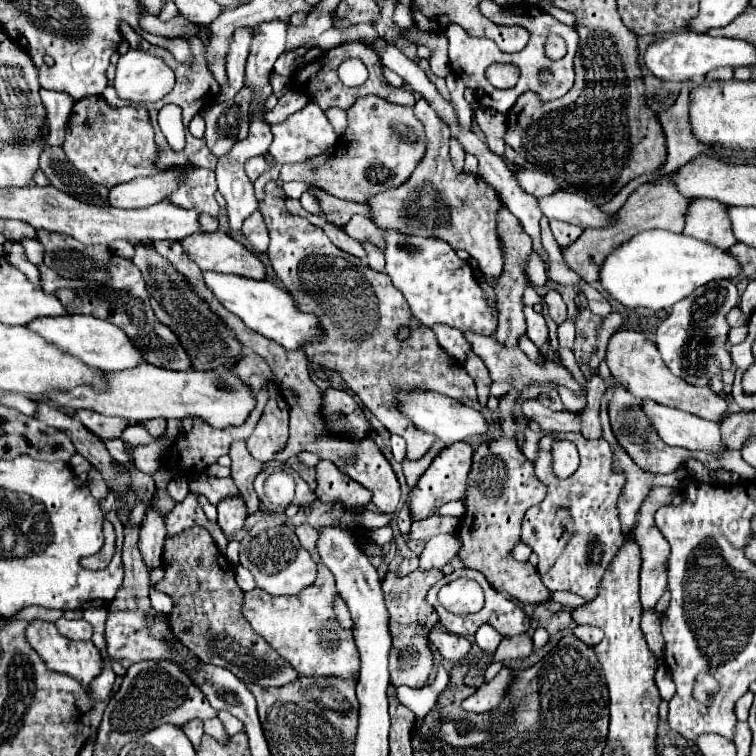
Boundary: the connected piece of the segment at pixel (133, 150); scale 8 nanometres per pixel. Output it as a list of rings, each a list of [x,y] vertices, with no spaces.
[[[102,96],[82,98],[74,102],[62,150],[80,172],[106,188],[130,182],[136,176],[152,176],[164,172],[156,166],[158,144],[154,140],[148,110],[134,106],[112,108]]]

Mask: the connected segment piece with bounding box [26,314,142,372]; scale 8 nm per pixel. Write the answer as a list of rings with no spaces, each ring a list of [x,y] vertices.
[[[64,314],[58,318],[36,318],[34,322],[28,322],[26,328],[38,332],[42,338],[46,338],[46,342],[58,346],[58,350],[80,358],[82,362],[86,362],[86,366],[96,366],[96,370],[116,372],[116,370],[132,368],[138,362],[142,362],[140,352],[132,346],[132,342],[118,326],[94,316]]]

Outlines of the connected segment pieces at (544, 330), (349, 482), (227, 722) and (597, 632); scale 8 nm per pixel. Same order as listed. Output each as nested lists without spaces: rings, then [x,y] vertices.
[[[524,308],[524,314],[526,314],[526,324],[528,324],[528,338],[536,344],[536,346],[542,346],[548,338],[548,326],[546,326],[546,320],[542,314],[536,314],[532,308]]]
[[[320,460],[316,464],[316,494],[322,502],[342,502],[344,508],[356,510],[370,502],[370,492],[354,482],[350,476],[342,474],[334,462]]]
[[[218,712],[218,718],[220,718],[224,730],[228,732],[228,736],[234,736],[234,734],[238,734],[238,732],[244,730],[242,722],[238,718],[234,718],[232,714],[228,714],[228,712]]]
[[[578,624],[574,630],[572,630],[572,634],[576,636],[576,638],[580,638],[584,644],[588,644],[588,646],[596,646],[600,640],[602,640],[602,630],[600,628],[596,628],[596,626],[588,626],[588,624]]]

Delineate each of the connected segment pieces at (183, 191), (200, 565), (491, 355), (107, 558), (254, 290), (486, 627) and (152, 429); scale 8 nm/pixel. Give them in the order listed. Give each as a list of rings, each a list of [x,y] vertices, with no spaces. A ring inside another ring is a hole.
[[[186,168],[180,170],[182,174],[182,186],[170,194],[170,198],[164,198],[164,202],[174,202],[174,206],[192,208],[200,214],[210,214],[218,218],[220,208],[214,200],[216,192],[216,178],[212,170],[204,168]]]
[[[188,528],[164,544],[164,578],[154,584],[156,590],[166,592],[174,608],[170,624],[182,644],[206,664],[232,670],[238,678],[260,686],[284,686],[298,676],[242,618],[244,592],[236,584],[234,564],[216,548],[212,536],[204,528]]]
[[[464,332],[464,336],[466,336],[466,340],[472,344],[474,354],[478,354],[478,356],[484,360],[484,364],[486,364],[486,368],[488,368],[488,372],[490,372],[490,380],[492,380],[492,384],[490,384],[490,396],[506,394],[512,386],[516,386],[518,390],[524,390],[524,388],[526,388],[528,384],[532,384],[532,382],[538,382],[538,384],[540,384],[540,382],[550,382],[550,384],[566,386],[566,388],[570,388],[570,390],[580,390],[580,386],[576,384],[576,380],[572,378],[572,374],[570,374],[566,368],[556,366],[556,364],[550,362],[550,360],[548,360],[546,366],[538,366],[538,364],[530,362],[530,360],[526,358],[526,354],[524,354],[520,348],[510,350],[510,348],[500,346],[494,336],[478,336],[478,334],[472,334],[472,332]]]
[[[104,520],[103,522],[104,546],[101,550],[90,557],[80,560],[80,564],[88,569],[99,570],[105,568],[111,561],[115,552],[116,534],[113,525]]]
[[[202,272],[206,288],[216,296],[216,300],[232,314],[236,314],[246,326],[264,334],[266,338],[278,342],[286,350],[298,350],[308,338],[316,338],[320,334],[318,320],[312,314],[300,312],[288,290],[274,286],[268,280],[242,278],[234,274],[218,274],[218,272]]]
[[[482,624],[482,626],[476,630],[476,634],[474,634],[474,642],[476,642],[486,654],[494,654],[496,648],[498,648],[498,644],[500,644],[500,640],[502,640],[502,636],[500,636],[490,624]]]
[[[156,418],[156,420],[146,420],[146,422],[140,422],[140,426],[144,426],[150,436],[160,436],[166,432],[166,420],[164,418]]]

